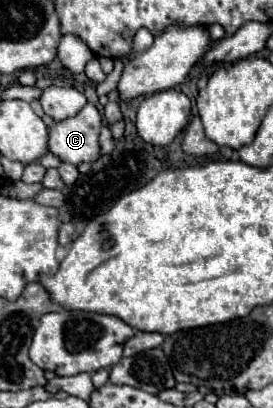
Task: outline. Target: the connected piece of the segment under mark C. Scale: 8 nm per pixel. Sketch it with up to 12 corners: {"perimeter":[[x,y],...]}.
{"perimeter":[[88,103],[50,129],[48,151],[72,165],[100,157],[102,113]]}

